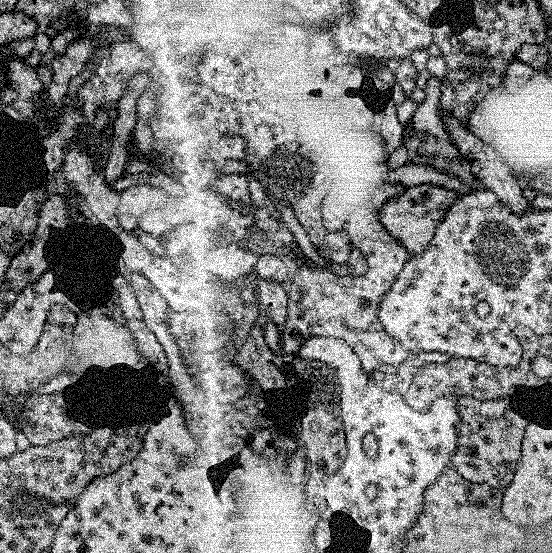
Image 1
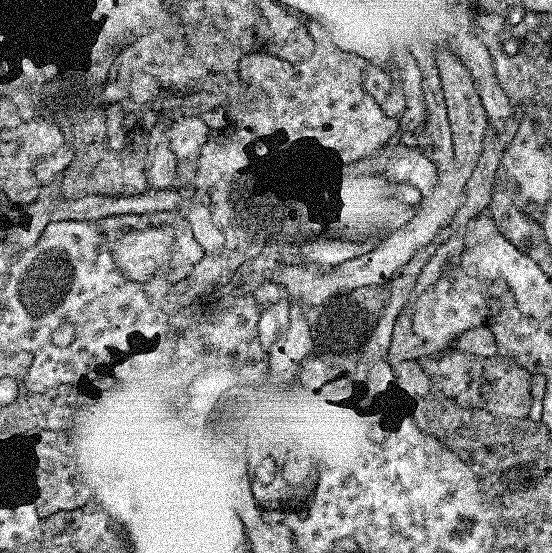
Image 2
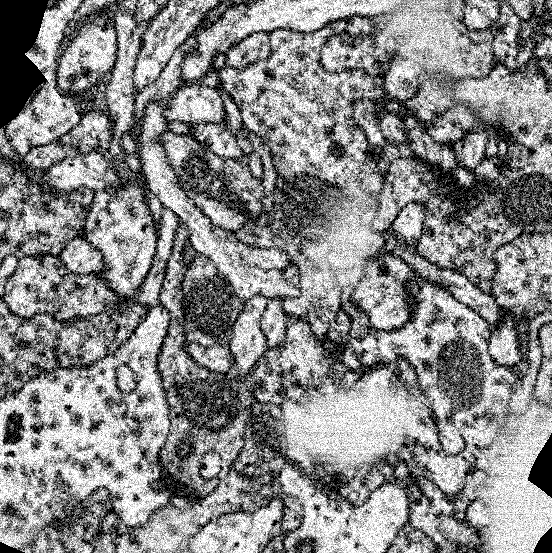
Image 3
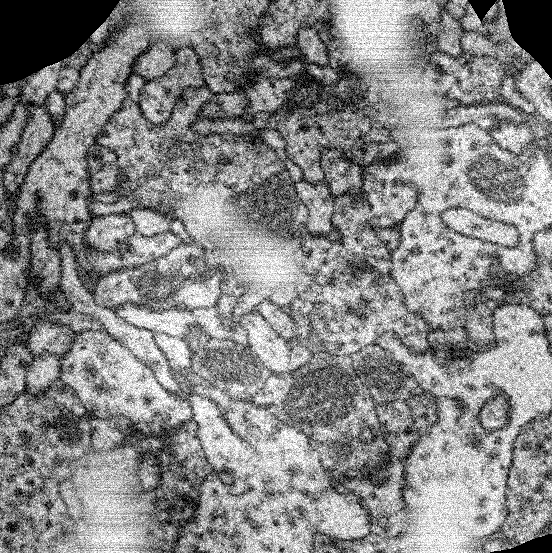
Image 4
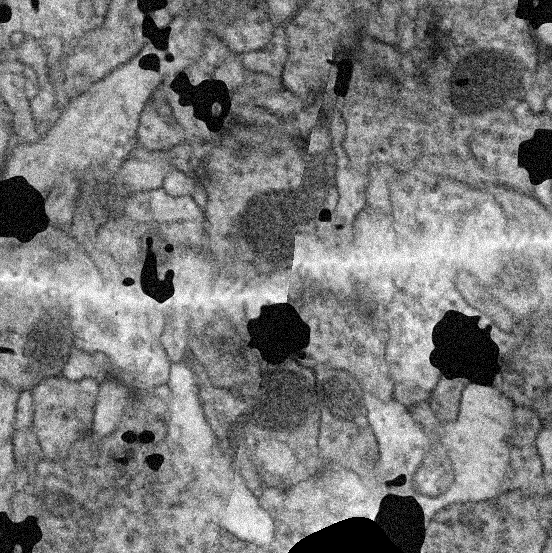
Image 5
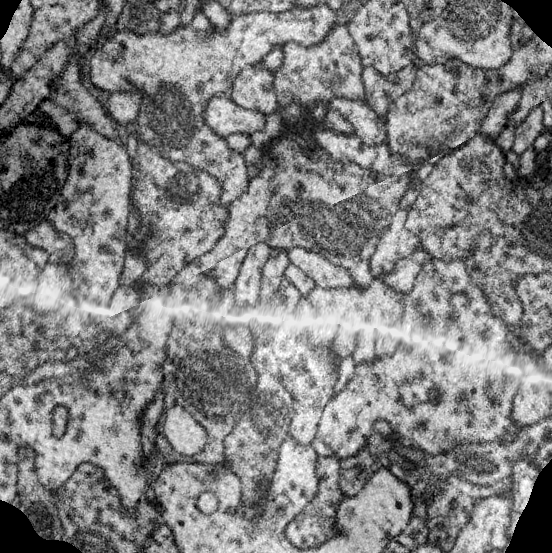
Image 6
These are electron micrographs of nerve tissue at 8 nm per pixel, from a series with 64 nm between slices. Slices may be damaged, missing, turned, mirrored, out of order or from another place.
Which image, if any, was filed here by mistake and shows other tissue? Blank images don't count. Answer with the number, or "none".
none

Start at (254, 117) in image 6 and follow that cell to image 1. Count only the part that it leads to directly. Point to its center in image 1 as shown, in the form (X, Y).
(137, 200)

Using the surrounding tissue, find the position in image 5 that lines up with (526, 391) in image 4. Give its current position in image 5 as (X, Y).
(466, 471)

